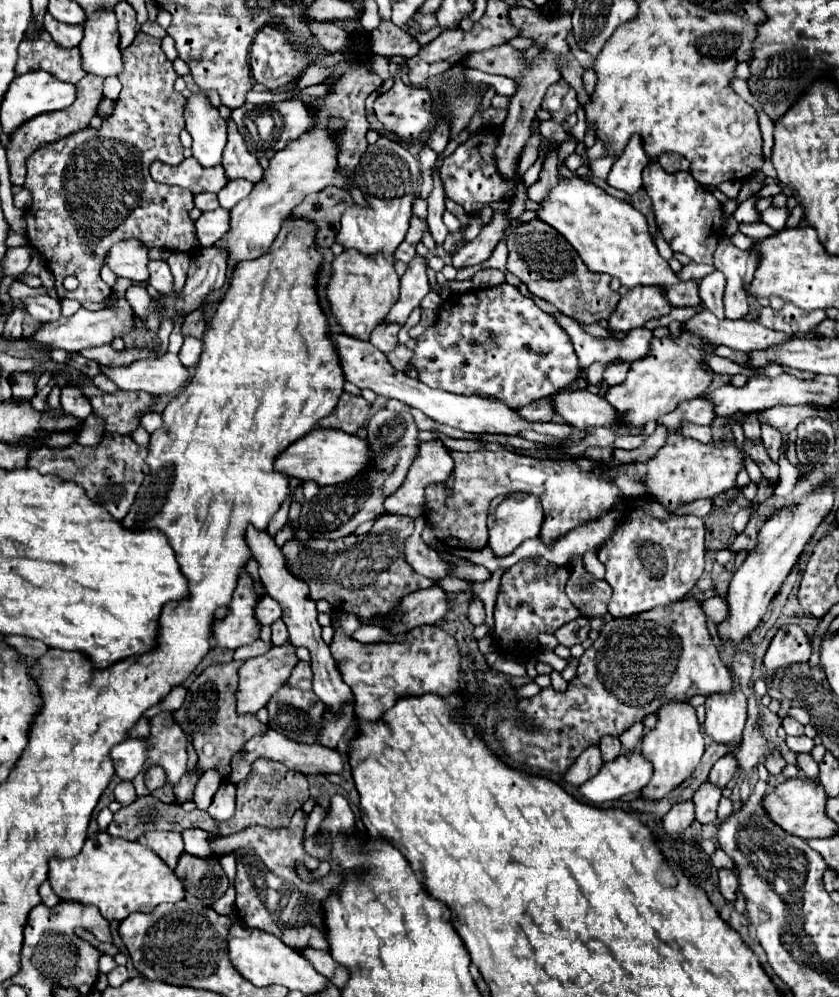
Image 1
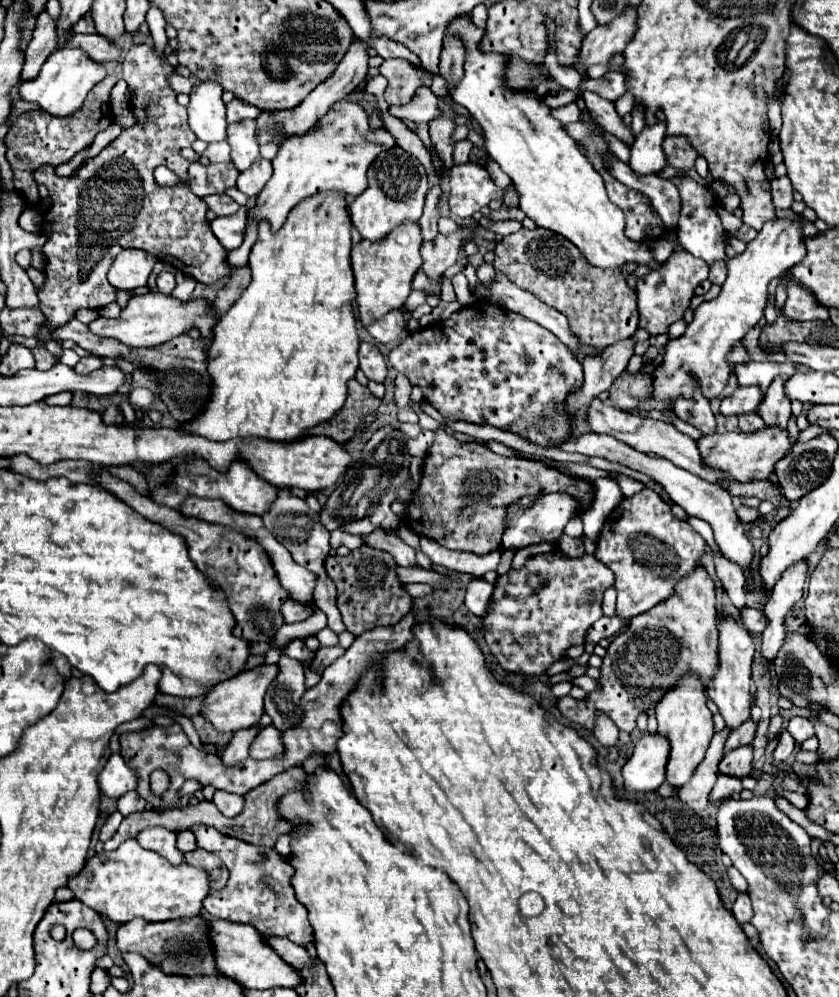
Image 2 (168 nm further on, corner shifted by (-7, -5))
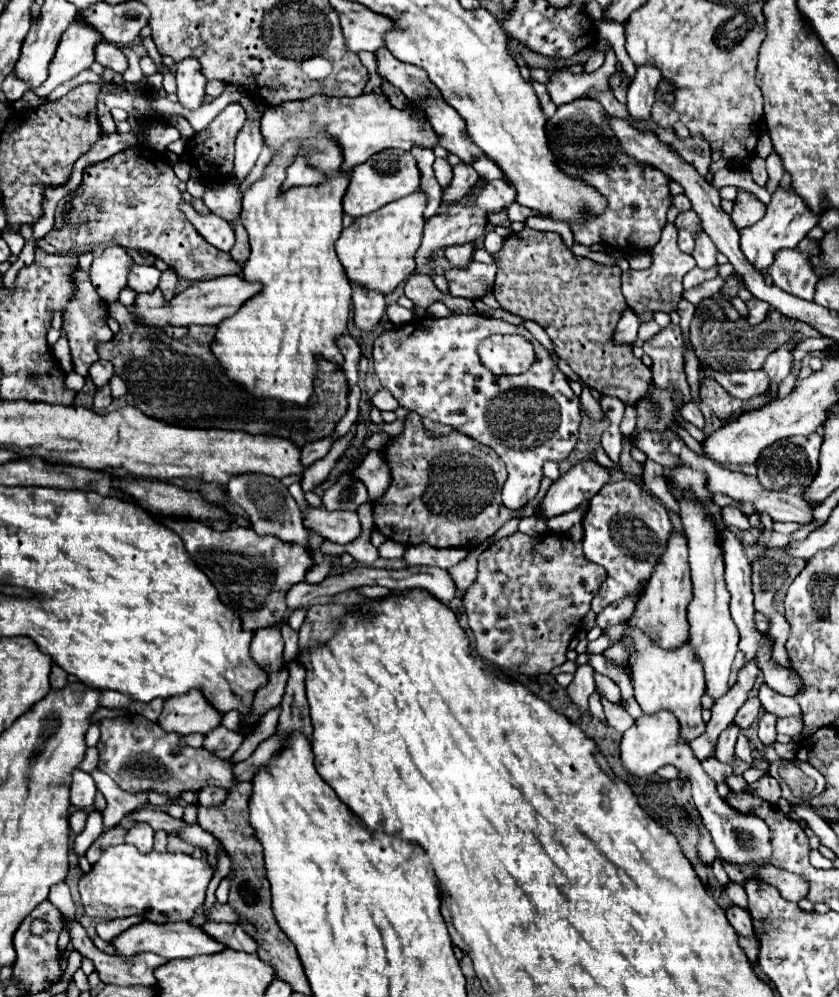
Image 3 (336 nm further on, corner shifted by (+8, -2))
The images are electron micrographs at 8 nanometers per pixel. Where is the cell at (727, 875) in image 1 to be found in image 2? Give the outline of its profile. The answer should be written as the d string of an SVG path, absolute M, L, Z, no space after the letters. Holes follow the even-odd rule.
M739 894L737 902L733 904L733 914L735 914L735 918L737 918L739 924L745 924L745 922L751 920L753 910L751 910L751 900L749 900L747 894Z

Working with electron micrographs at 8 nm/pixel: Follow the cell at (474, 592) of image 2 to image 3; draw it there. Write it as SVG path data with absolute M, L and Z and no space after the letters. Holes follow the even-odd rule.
M489 540L482 543L482 545L478 545L478 547L474 547L464 563L458 563L456 567L450 567L450 569L448 569L450 577L452 577L454 583L456 583L456 589L458 589L460 593L468 591L468 587L476 581L476 575L478 575L478 571L476 571L478 557L492 544L493 542Z

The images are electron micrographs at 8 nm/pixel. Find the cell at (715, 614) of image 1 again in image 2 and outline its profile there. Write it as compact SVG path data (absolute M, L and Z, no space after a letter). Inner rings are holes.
M745 608L745 610L741 612L741 624L743 624L749 632L763 632L763 630L765 630L765 624L767 624L767 618L765 618L763 610Z

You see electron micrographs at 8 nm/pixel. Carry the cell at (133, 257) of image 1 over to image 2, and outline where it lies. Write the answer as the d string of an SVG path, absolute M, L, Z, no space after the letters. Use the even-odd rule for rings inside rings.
M137 248L121 250L109 268L109 282L117 290L135 290L139 286L147 286L147 280L153 272L157 258Z

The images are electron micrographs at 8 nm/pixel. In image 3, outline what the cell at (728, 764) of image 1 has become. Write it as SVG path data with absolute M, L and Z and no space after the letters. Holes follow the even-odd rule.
M732 723L728 725L728 729L724 729L718 737L718 743L716 743L716 751L714 751L714 757L720 761L720 763L726 763L726 765L734 765L736 757L734 757L734 745L736 745L736 737L738 737L740 729Z

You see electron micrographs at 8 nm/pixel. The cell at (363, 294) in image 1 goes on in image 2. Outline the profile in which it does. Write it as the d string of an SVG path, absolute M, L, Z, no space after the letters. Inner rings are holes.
M403 222L395 234L389 234L383 242L367 242L365 238L357 242L351 250L351 266L355 274L357 306L363 326L385 316L389 310L401 308L411 292L411 282L415 272L421 268L423 258L419 254L423 244L419 222Z

